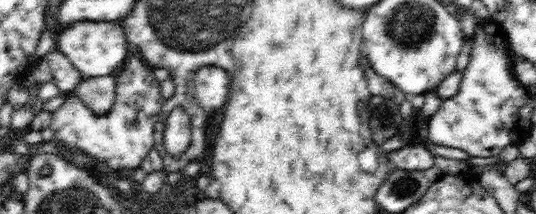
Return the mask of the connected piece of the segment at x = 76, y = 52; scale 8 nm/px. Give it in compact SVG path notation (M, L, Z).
M75 20L69 22L67 26L57 29L56 50L67 56L73 67L77 69L84 78L91 76L114 75L124 64L127 58L127 40L123 34L123 28L117 26L115 22L105 22L105 20Z

